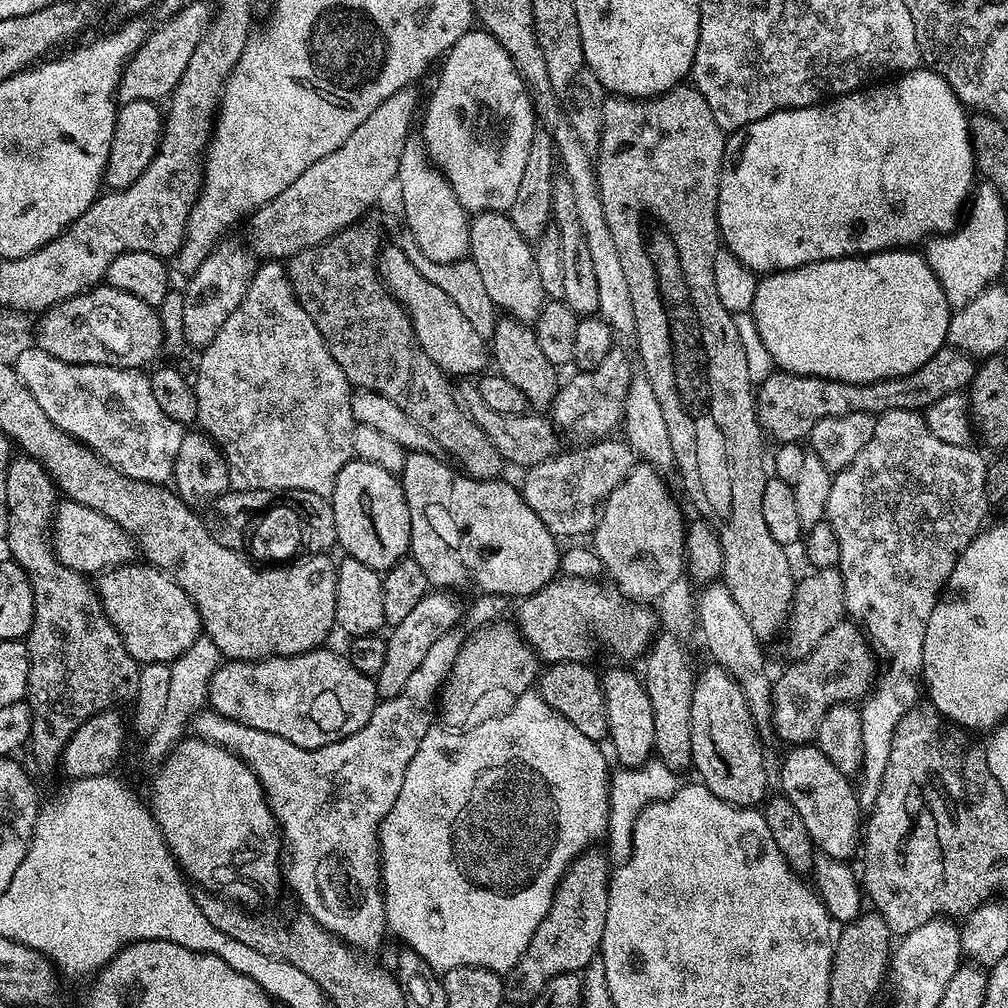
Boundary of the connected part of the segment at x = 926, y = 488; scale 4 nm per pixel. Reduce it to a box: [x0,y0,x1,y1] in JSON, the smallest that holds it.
[824,410,990,810]

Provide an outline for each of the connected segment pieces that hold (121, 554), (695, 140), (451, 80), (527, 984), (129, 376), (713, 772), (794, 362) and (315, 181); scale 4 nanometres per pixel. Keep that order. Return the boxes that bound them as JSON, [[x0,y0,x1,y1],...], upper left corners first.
[[50,499,138,574],[594,86,797,642],[422,30,538,213],[510,851,610,1002],[14,346,186,485],[690,663,769,808],[750,250,953,384],[248,86,418,260]]

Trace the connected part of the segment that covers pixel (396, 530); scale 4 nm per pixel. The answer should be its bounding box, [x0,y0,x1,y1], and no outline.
[330,459,412,574]

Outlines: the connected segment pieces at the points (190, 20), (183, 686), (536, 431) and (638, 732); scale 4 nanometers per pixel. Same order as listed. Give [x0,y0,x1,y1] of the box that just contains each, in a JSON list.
[[118,3,214,102],[140,634,221,770],[458,378,561,470],[600,666,654,768]]

